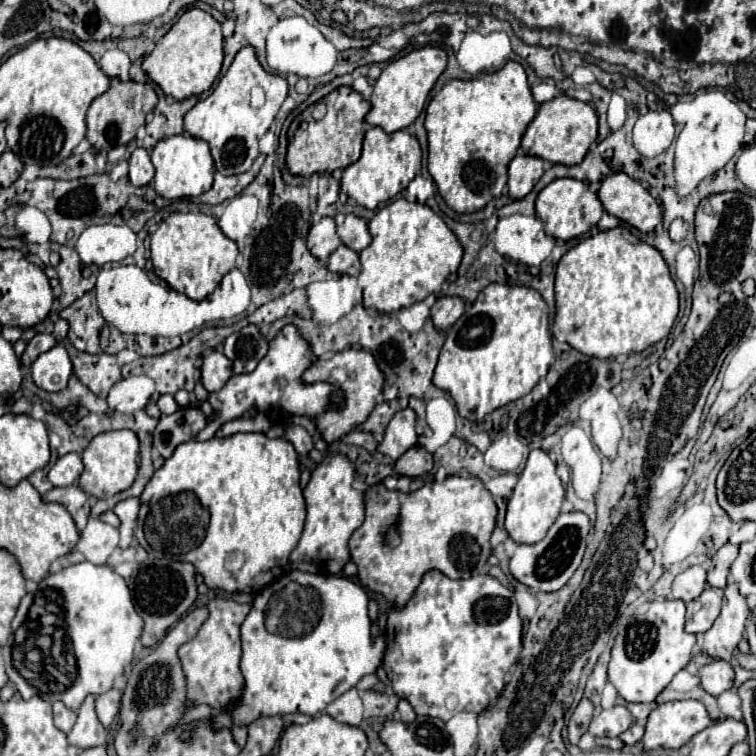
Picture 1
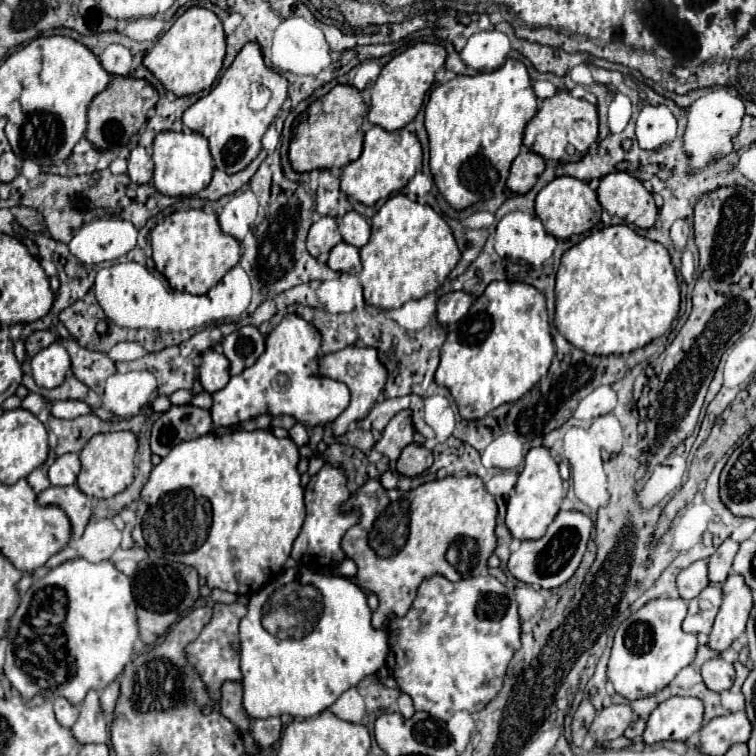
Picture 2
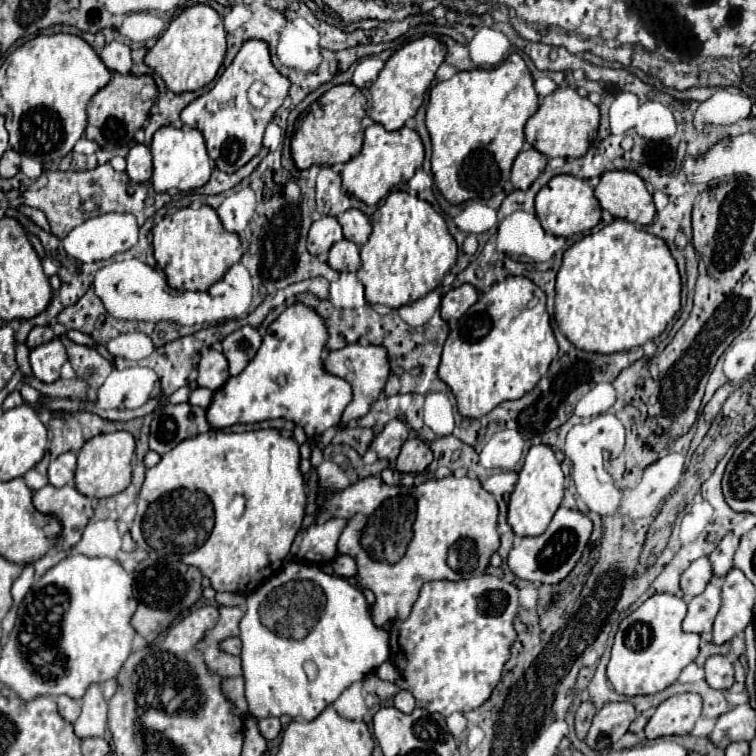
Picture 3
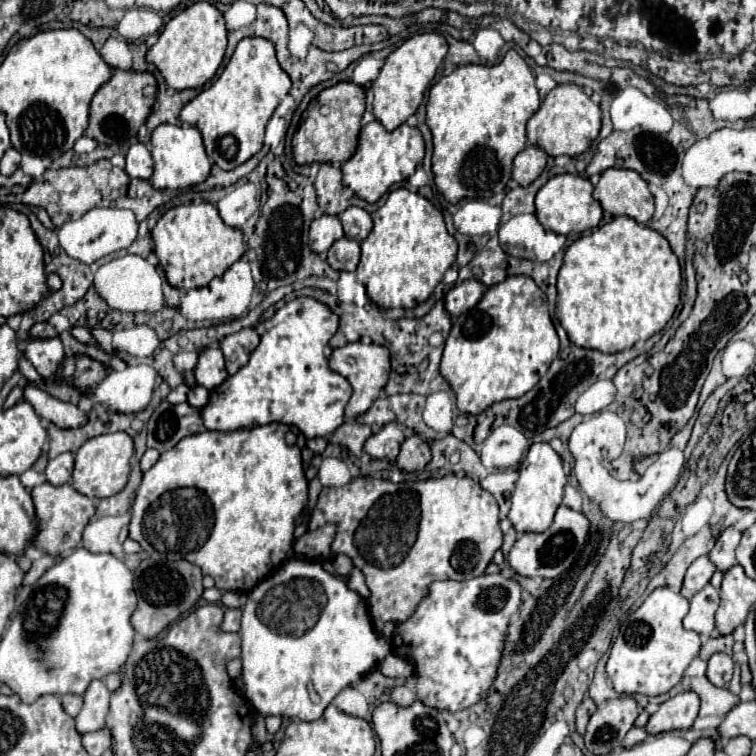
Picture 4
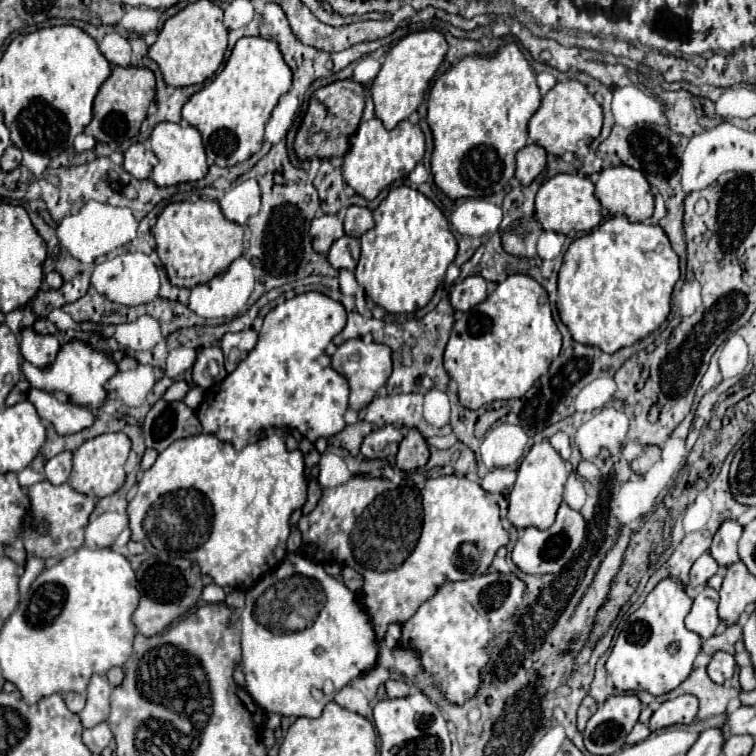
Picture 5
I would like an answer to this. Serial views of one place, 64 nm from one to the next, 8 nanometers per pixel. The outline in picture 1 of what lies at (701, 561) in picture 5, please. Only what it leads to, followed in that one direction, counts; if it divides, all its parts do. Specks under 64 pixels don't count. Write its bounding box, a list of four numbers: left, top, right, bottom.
[672,564,706,602]

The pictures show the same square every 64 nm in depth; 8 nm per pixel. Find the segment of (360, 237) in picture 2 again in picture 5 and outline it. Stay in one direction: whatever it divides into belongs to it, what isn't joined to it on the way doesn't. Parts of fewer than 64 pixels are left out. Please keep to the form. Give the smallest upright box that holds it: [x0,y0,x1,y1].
[344,206,374,238]

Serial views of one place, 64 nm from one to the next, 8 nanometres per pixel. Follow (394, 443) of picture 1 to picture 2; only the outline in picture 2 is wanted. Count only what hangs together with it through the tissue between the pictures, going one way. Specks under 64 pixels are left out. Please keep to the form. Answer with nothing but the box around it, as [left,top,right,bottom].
[374,412,414,460]

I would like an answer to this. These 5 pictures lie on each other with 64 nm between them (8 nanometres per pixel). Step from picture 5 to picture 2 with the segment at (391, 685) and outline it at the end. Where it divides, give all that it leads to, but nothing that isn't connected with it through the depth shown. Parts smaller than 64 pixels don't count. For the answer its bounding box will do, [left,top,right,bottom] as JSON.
[396,694,414,718]

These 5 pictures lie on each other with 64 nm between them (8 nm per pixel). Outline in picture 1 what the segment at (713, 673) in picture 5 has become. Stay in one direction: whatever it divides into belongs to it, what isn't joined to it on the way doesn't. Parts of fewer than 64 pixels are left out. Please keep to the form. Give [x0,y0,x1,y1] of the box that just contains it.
[698,660,734,696]

